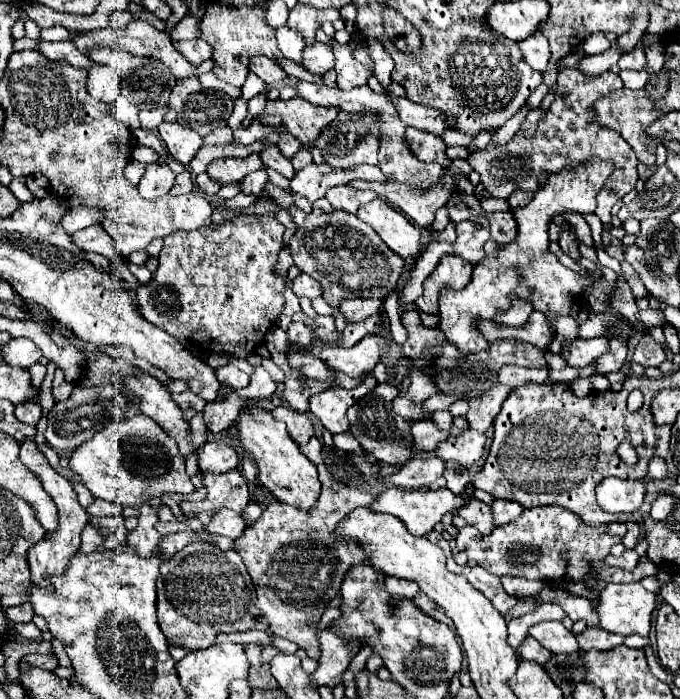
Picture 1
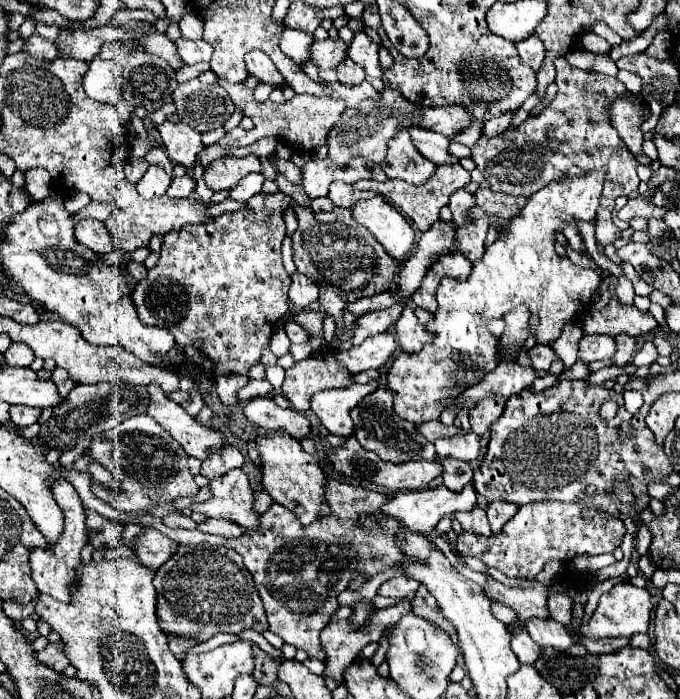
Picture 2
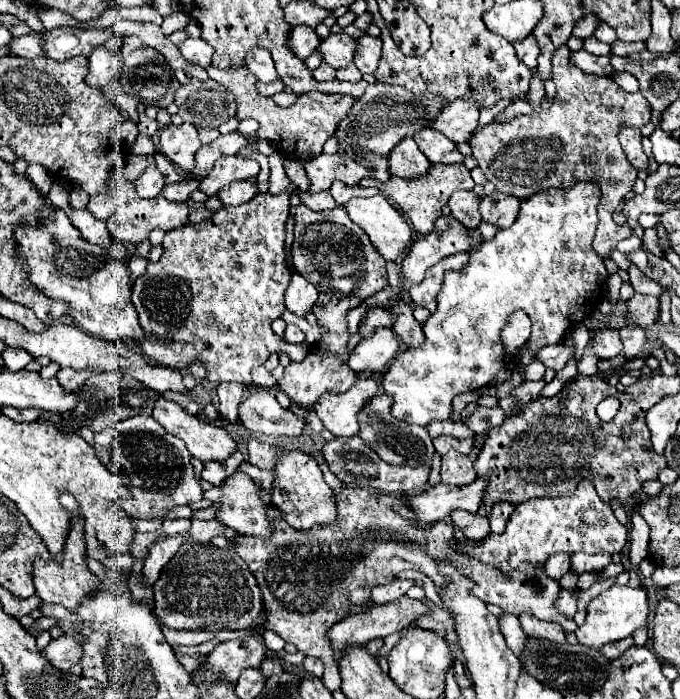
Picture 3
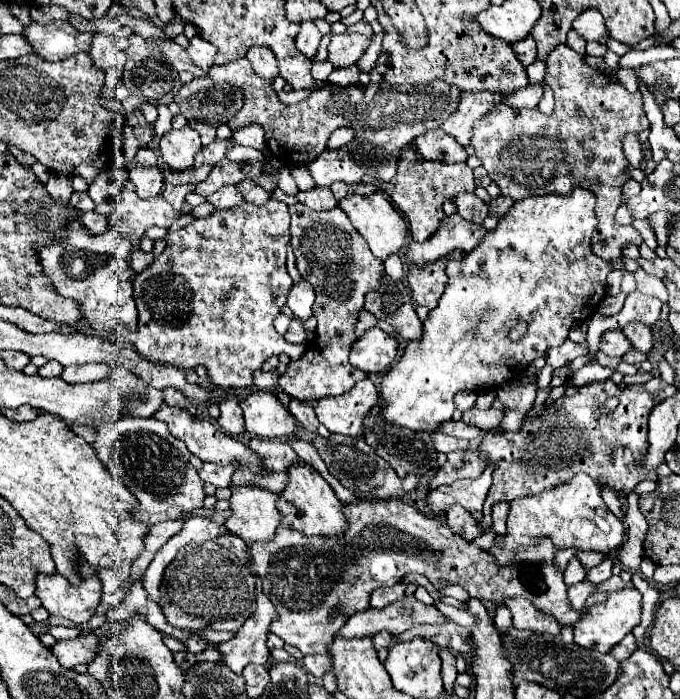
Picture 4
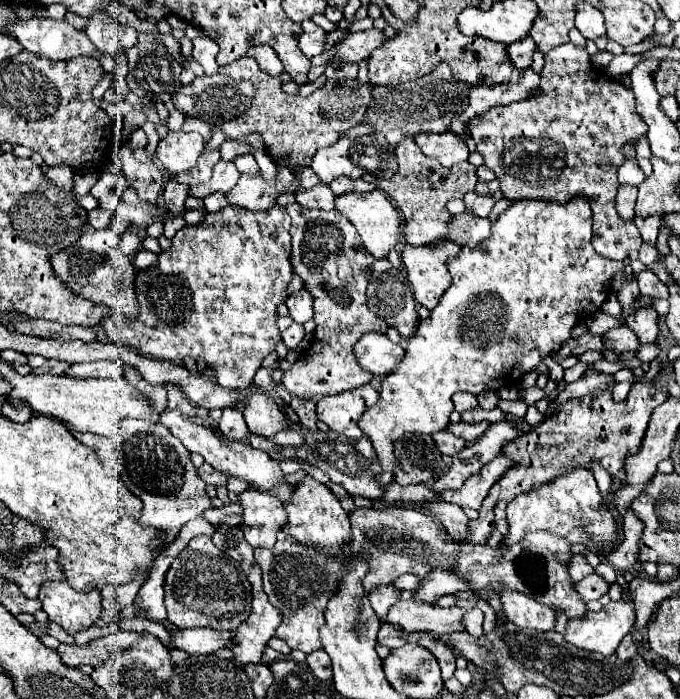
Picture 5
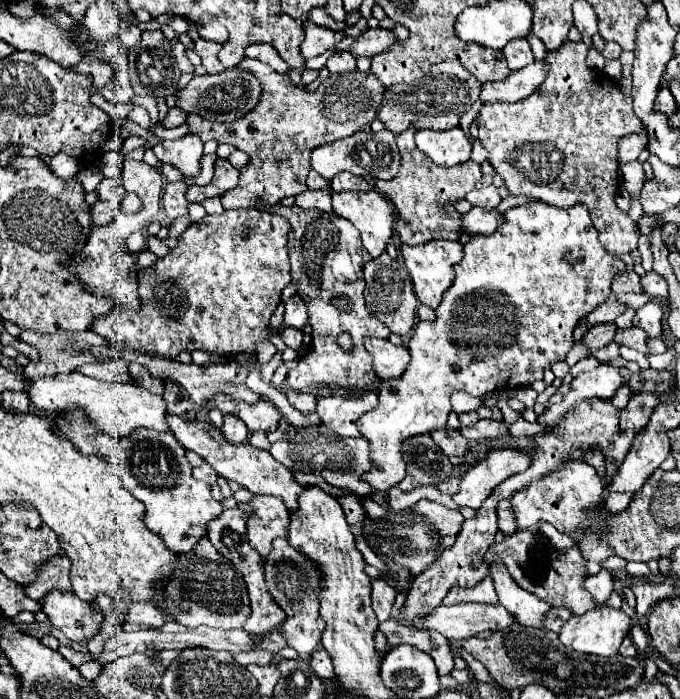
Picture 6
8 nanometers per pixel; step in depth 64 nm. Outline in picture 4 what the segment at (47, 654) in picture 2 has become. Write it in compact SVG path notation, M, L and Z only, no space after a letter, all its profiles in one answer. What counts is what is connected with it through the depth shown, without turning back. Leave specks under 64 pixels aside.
M80 634L72 640L58 640L50 650L64 668L74 668L76 664L88 664L98 648L98 638L92 634Z

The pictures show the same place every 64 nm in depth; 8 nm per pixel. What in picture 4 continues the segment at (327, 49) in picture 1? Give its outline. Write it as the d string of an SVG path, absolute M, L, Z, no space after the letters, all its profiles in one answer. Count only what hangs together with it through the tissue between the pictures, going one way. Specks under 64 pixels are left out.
M348 32L332 34L332 40L328 44L328 60L334 64L334 68L352 66L362 56L368 44L370 44L370 38L362 34L348 34Z

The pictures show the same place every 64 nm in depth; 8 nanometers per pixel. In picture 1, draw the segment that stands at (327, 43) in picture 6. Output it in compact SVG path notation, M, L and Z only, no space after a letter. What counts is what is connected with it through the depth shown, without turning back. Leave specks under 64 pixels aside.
M280 26L278 30L276 30L276 38L278 38L278 48L280 48L280 52L286 56L286 58L290 58L290 60L294 60L294 62L300 62L300 58L302 58L302 50L304 50L304 38L296 32L296 30L292 30L292 28L288 28L288 26Z

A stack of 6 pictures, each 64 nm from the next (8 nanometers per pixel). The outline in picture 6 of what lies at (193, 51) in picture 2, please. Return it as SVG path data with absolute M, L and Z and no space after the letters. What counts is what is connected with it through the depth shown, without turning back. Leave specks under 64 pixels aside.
M198 38L194 42L194 52L200 56L202 66L208 70L208 74L218 74L218 72L224 70L224 66L216 58L220 48L222 48L222 44L212 42L212 40L204 40L204 38Z

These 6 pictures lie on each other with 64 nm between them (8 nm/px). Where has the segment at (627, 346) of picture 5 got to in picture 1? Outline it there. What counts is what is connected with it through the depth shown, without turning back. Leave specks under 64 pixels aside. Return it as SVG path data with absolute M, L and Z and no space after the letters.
M600 336L600 338L592 338L592 340L574 340L574 342L570 342L562 348L560 356L566 360L568 366L584 368L590 362L594 362L594 358L598 358L606 350L608 350L608 338Z

